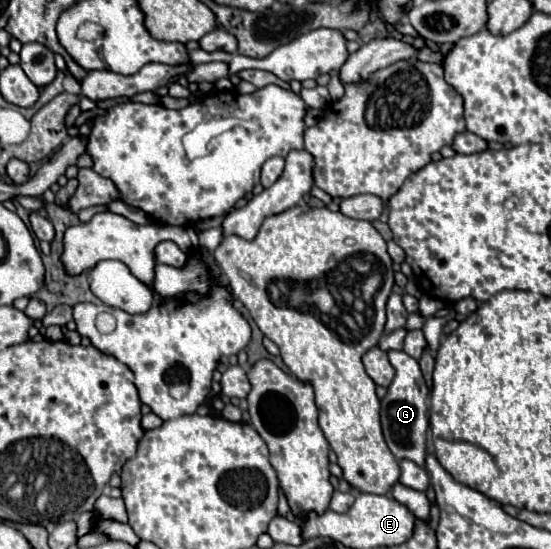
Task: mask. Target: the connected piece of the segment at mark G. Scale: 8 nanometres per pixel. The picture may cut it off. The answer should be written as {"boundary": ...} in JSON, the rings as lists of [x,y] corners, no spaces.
{"boundary":[[[389,351],[389,361],[395,369],[395,379],[387,387],[387,395],[381,399],[381,425],[383,425],[383,437],[395,455],[395,459],[409,459],[417,465],[425,465],[427,455],[427,397],[429,389],[423,381],[419,363],[409,357],[405,351]]]}

